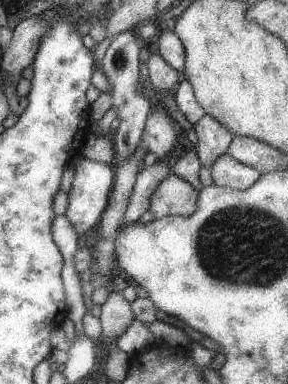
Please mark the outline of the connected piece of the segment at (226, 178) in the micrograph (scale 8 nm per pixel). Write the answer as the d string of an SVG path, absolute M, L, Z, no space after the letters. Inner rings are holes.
M227 154L218 157L211 169L216 186L228 187L237 191L245 191L255 186L262 178L262 173L254 167L239 163Z

